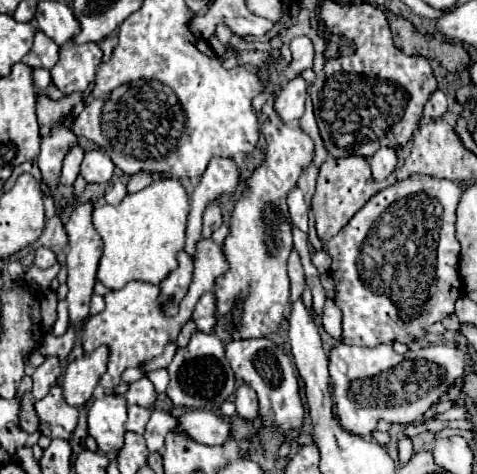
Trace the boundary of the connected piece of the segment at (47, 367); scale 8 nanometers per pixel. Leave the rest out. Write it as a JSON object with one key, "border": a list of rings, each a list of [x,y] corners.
{"border":[[[47,357],[45,363],[41,367],[37,367],[35,373],[31,375],[31,379],[33,379],[31,393],[33,393],[33,397],[43,399],[47,395],[47,391],[57,383],[61,373],[63,373],[61,359],[59,357]]]}

